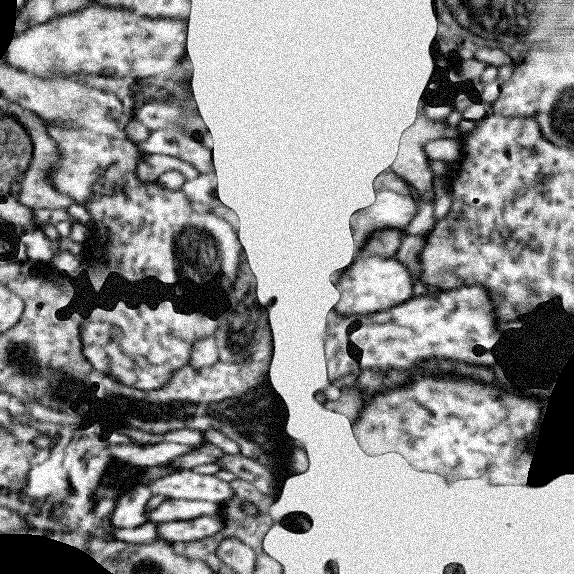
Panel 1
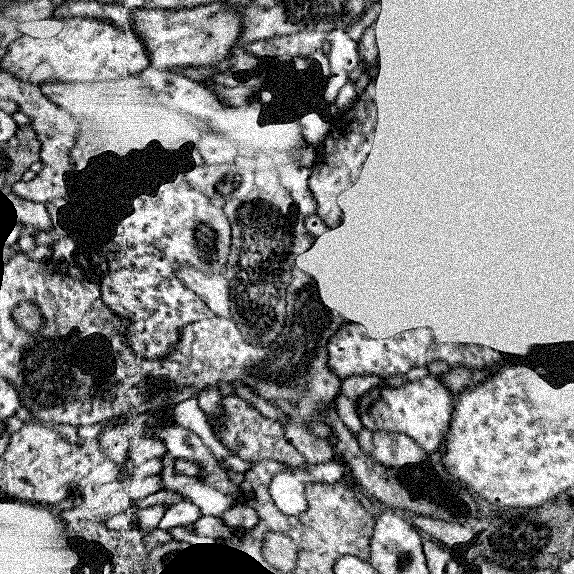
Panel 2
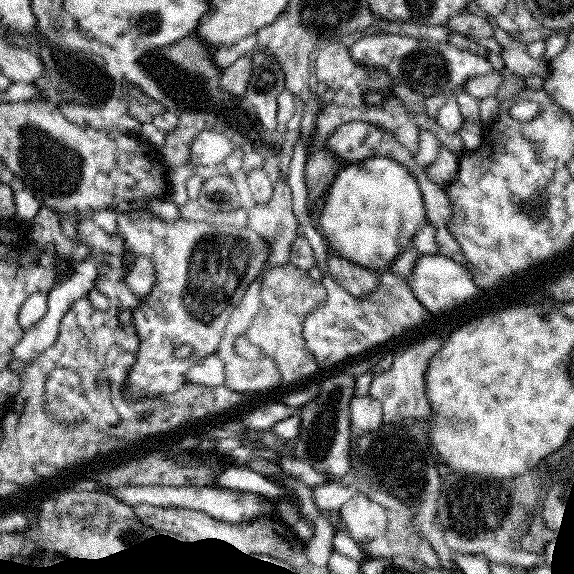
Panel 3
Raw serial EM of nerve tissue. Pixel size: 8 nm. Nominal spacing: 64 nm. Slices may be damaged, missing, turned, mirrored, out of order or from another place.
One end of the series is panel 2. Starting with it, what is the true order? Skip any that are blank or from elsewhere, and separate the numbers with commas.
2, 1, 3

